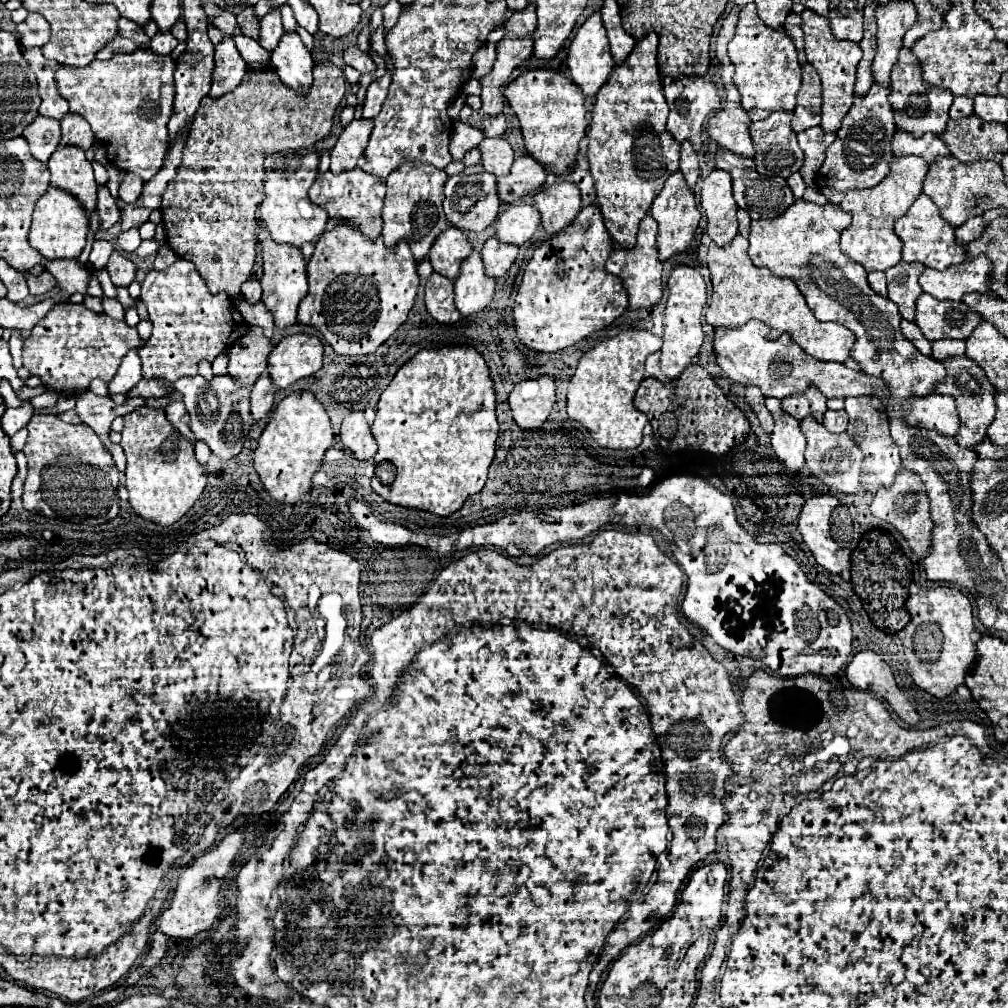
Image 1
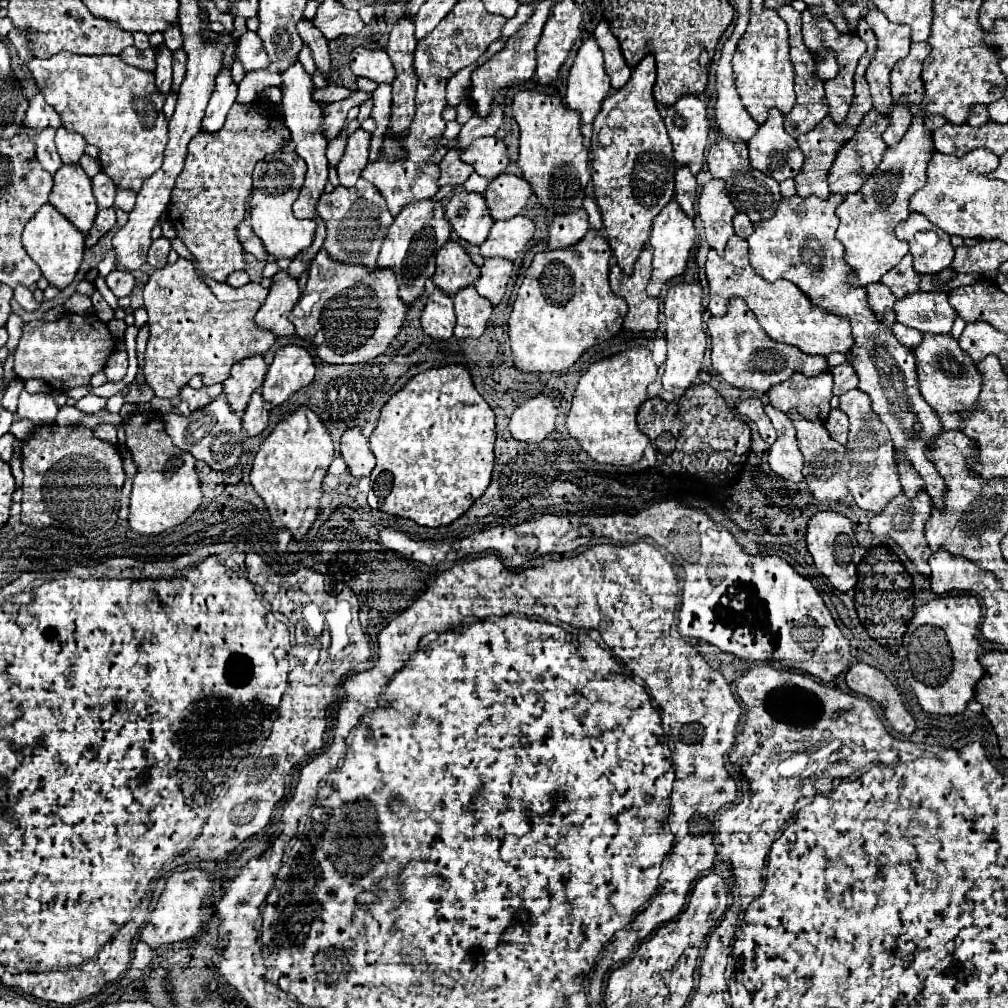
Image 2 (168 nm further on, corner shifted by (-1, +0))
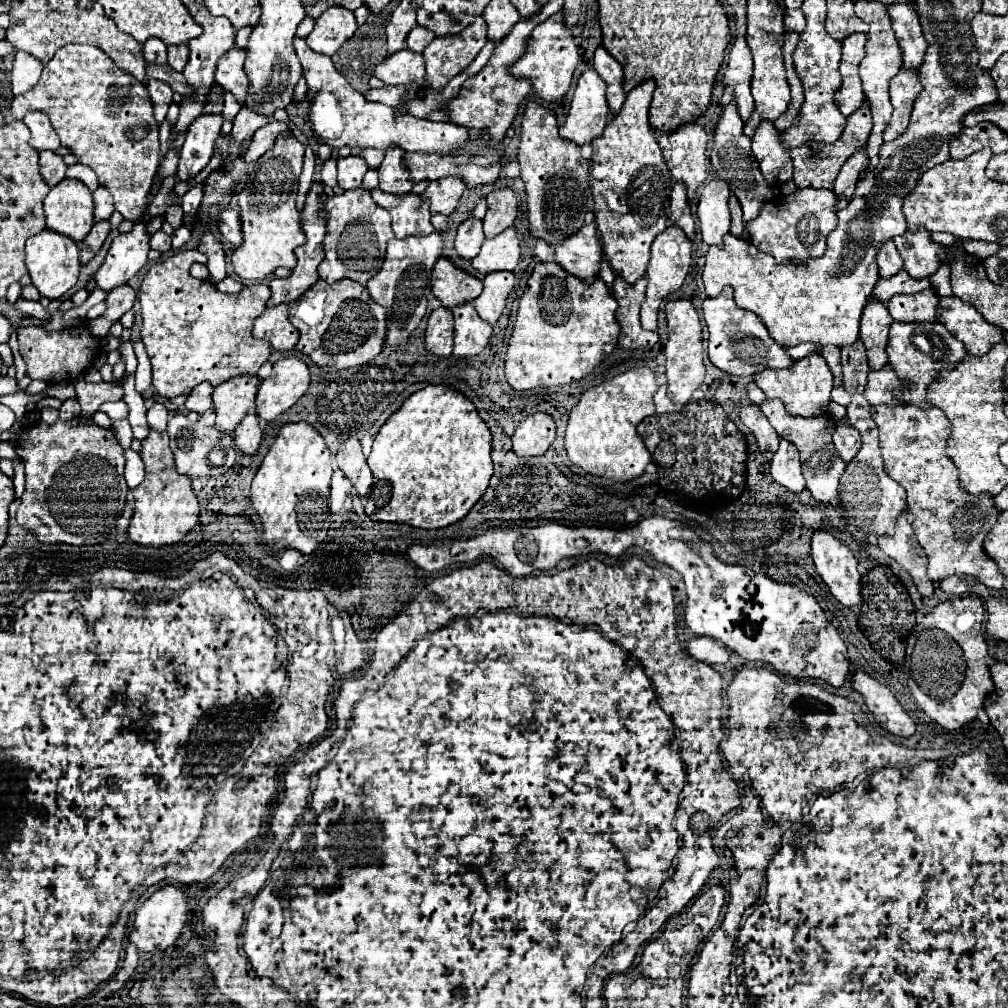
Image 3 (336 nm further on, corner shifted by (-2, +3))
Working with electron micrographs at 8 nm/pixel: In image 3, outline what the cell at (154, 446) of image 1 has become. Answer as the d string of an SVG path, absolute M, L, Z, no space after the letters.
M150 431L148 439L142 441L142 459L146 465L144 481L132 491L134 493L134 515L130 519L128 537L138 545L162 547L180 543L182 537L192 531L198 523L200 503L192 491L192 479L180 475L174 467L174 455L168 447L168 433Z

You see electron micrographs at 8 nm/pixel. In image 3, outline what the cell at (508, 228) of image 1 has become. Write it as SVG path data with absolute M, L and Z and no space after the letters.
M506 229L504 233L486 239L478 257L472 259L472 267L482 273L494 271L514 271L520 259L520 237L514 229Z

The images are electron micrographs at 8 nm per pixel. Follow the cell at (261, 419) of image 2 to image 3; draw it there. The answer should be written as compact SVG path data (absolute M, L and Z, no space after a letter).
M250 413L242 419L242 423L234 429L232 439L234 445L244 453L244 455L256 455L258 447L260 447L260 439L262 439L262 429L258 425L258 415Z

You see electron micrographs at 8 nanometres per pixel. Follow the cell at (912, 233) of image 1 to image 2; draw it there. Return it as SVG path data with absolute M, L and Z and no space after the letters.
M911 212L907 220L897 224L895 234L909 242L913 268L919 274L935 274L953 262L955 250L949 244L949 234L933 226L923 214Z

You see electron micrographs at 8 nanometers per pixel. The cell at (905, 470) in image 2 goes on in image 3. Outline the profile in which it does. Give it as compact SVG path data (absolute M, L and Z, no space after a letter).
M882 405L882 407L870 407L870 415L878 425L880 435L880 451L886 473L900 483L908 493L908 511L914 535L928 557L928 577L934 583L940 583L942 579L950 575L966 575L976 579L978 583L984 583L990 589L1002 589L1004 575L998 571L998 565L984 553L984 539L992 525L996 523L1000 511L994 507L994 501L990 495L974 497L958 487L958 471L950 457L946 457L946 437L950 435L950 423L946 421L946 415L942 415L940 409L928 409L922 411L914 405Z

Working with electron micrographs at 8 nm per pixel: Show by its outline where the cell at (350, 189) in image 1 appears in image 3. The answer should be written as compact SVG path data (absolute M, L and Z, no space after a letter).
M346 191L342 195L330 197L324 205L326 219L326 237L322 249L326 253L324 261L318 267L320 279L326 283L336 283L342 279L352 279L360 285L366 285L382 267L386 257L386 243L394 237L390 229L390 215L386 209L378 207L368 191Z

